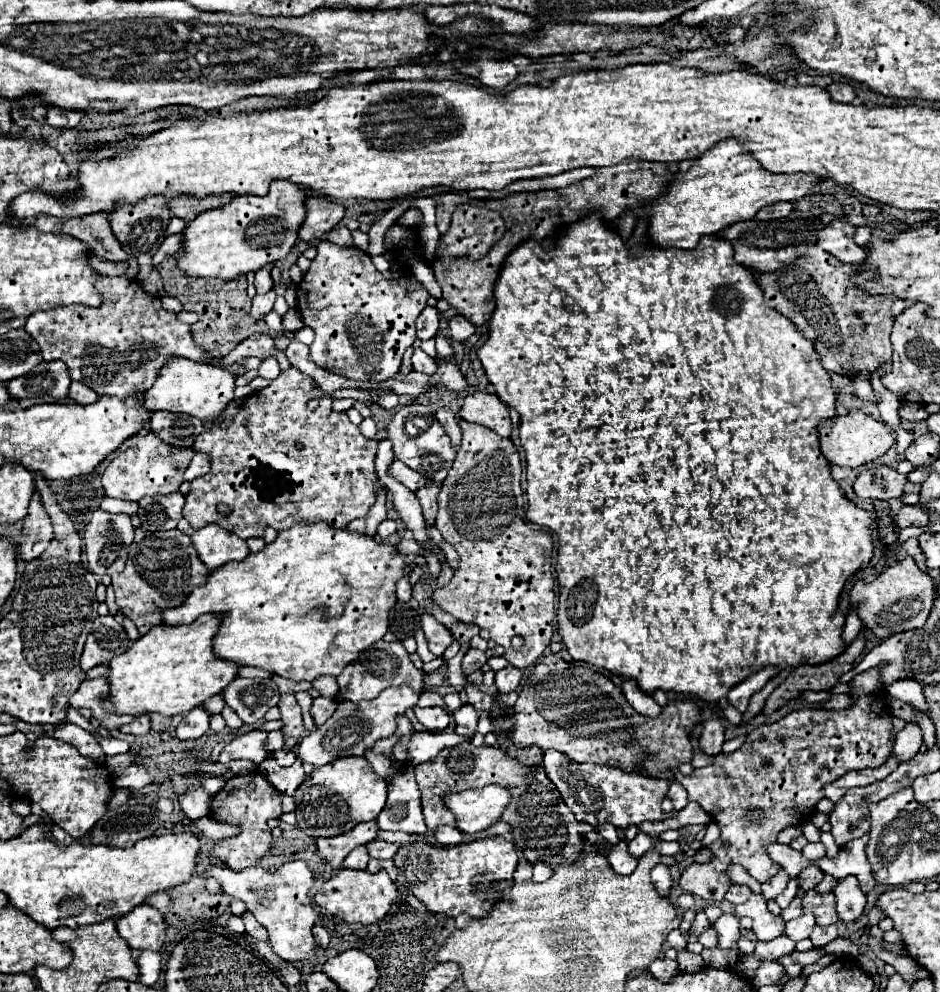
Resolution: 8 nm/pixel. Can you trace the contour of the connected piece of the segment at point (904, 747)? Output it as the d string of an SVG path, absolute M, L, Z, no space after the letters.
M910 721L902 731L898 731L892 755L898 759L898 763L904 763L920 751L920 745L922 745L922 729L916 721Z

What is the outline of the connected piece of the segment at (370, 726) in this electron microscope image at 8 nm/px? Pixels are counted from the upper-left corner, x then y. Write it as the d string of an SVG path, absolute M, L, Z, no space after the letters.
M408 685L400 687L386 687L376 699L366 701L366 703L350 703L350 701L340 701L334 715L320 727L316 727L310 735L306 735L298 747L296 755L314 765L322 767L332 763L336 757L346 757L346 755L364 755L368 747L374 745L376 739L392 735L396 729L396 715L402 715L406 709L412 709L418 703L418 693L414 693Z

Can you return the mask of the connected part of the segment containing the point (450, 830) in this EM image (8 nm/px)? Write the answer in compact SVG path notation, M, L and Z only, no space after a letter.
M440 827L434 831L434 835L440 845L458 845L464 841L464 833L456 827Z

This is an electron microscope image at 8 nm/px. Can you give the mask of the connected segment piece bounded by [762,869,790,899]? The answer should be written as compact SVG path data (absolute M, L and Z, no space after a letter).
M778 871L778 875L774 875L774 879L768 879L766 883L762 883L762 895L766 899L776 899L784 889L786 889L786 883L788 883L788 875L786 871Z

